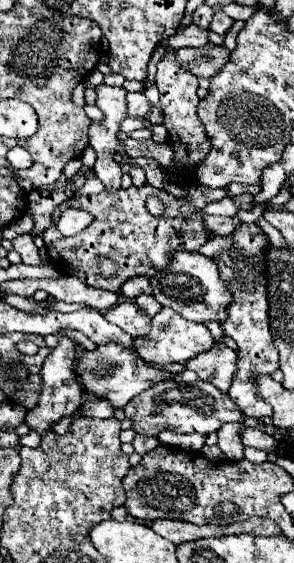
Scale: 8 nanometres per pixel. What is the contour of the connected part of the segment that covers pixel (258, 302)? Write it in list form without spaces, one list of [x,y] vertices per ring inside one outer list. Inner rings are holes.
[[[240,224],[232,234],[232,250],[222,250],[212,260],[218,264],[224,284],[232,292],[232,302],[228,304],[228,318],[220,322],[226,336],[238,344],[238,374],[228,390],[228,396],[240,406],[246,418],[266,418],[272,416],[272,408],[258,396],[254,376],[272,374],[278,370],[278,350],[274,346],[272,334],[268,330],[268,278],[264,278],[264,246],[270,246],[268,236],[258,224]]]

